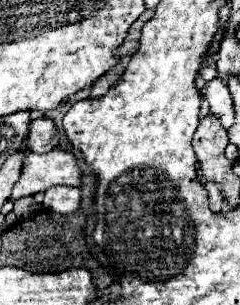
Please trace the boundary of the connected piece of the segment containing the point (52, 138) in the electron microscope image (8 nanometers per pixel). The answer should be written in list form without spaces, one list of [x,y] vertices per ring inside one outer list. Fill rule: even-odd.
[[[36,119],[30,123],[30,133],[28,133],[28,147],[36,153],[48,153],[54,147],[58,147],[58,133],[56,133],[56,125],[52,119]]]

